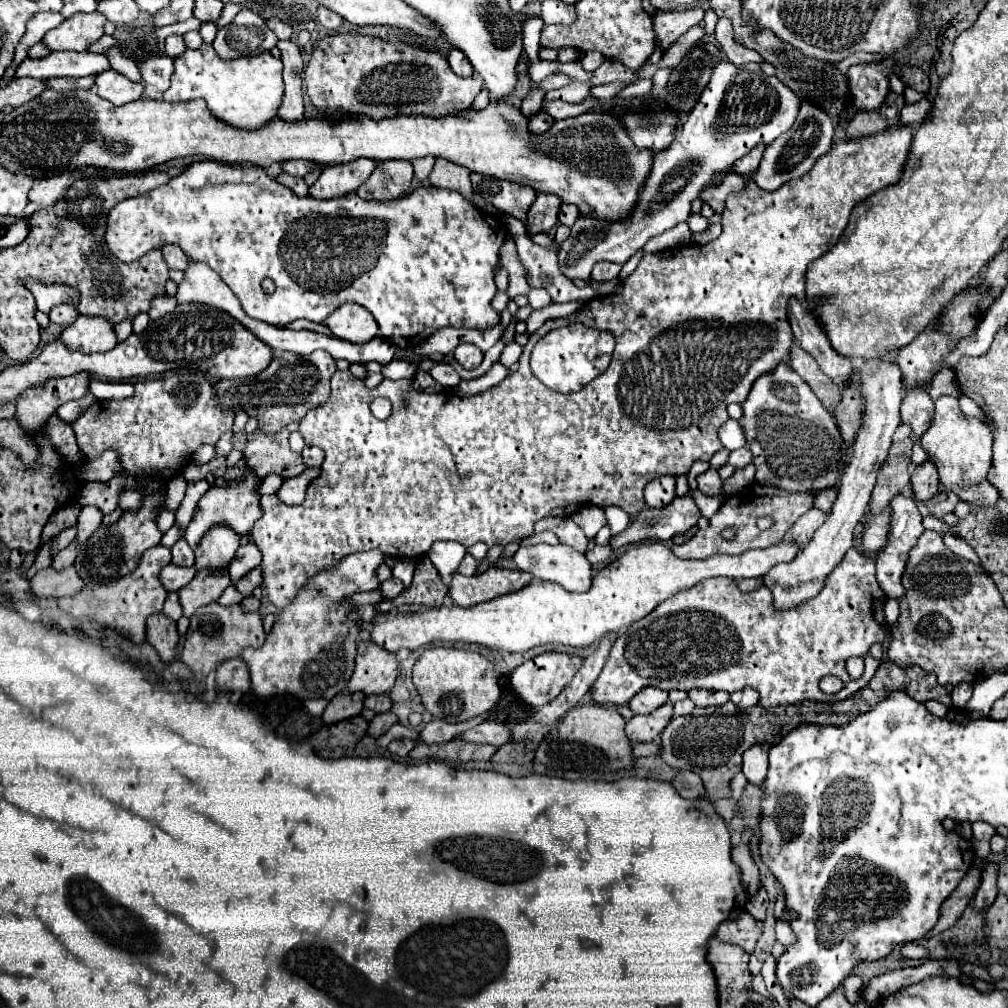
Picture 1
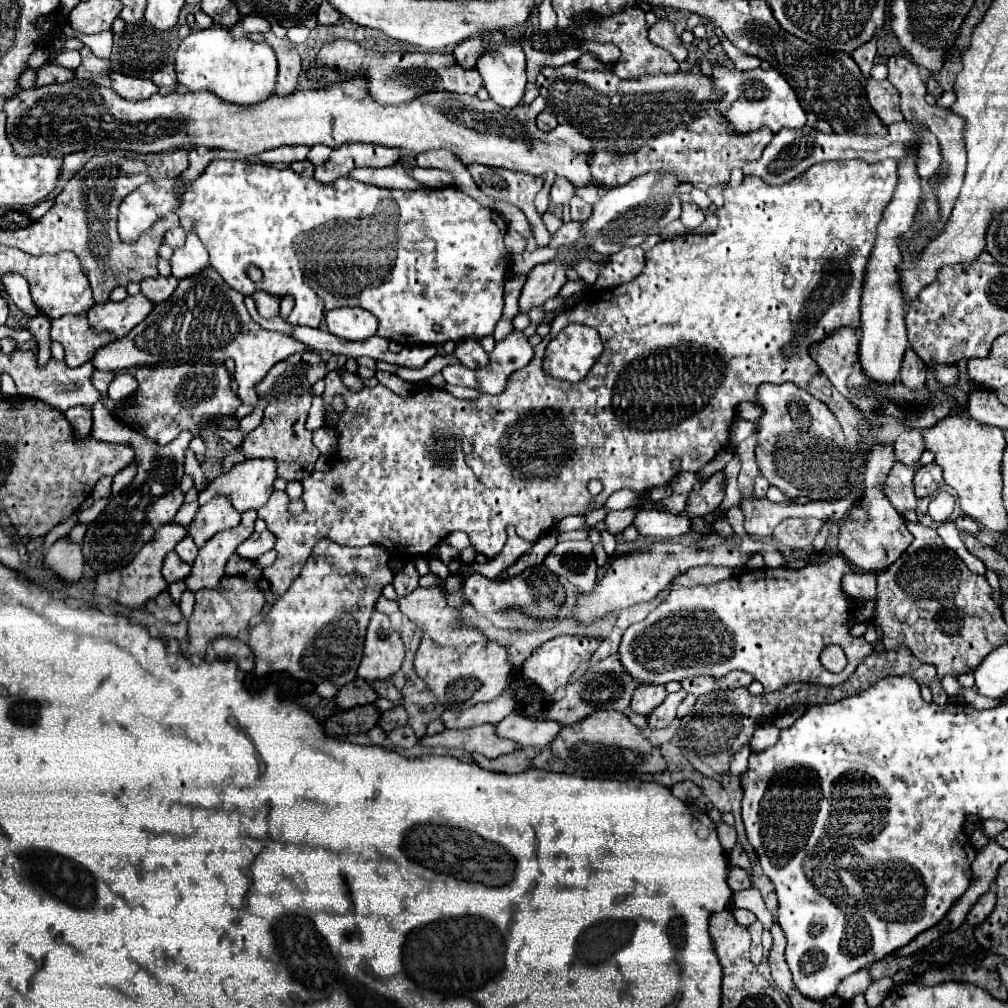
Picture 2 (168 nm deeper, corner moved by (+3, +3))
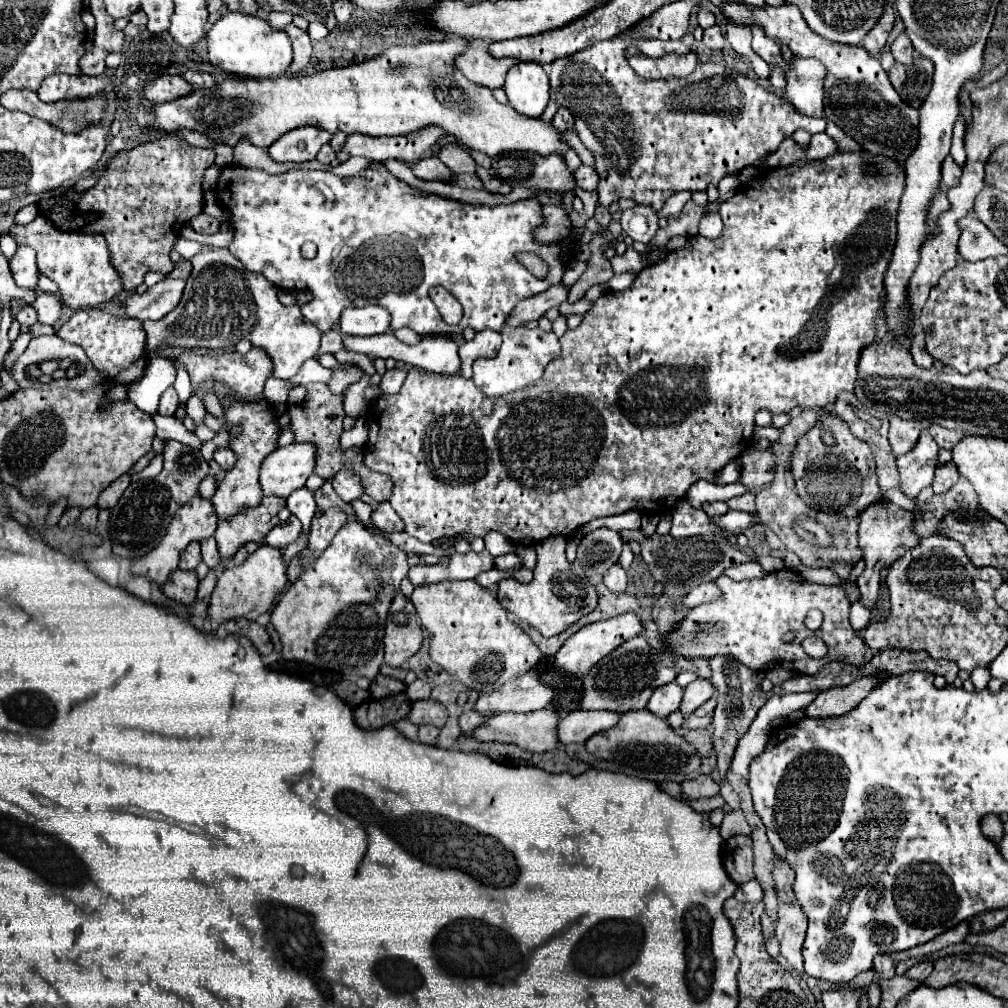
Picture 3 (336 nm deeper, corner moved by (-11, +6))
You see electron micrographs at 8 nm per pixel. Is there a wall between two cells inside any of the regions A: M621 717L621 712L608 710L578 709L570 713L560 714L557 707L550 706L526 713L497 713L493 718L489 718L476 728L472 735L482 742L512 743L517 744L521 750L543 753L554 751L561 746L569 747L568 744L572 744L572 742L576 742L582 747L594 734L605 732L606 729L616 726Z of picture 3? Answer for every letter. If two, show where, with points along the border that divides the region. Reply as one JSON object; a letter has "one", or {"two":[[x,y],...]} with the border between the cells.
{"A":{"two":[[561,714],[556,730],[562,745]]}}

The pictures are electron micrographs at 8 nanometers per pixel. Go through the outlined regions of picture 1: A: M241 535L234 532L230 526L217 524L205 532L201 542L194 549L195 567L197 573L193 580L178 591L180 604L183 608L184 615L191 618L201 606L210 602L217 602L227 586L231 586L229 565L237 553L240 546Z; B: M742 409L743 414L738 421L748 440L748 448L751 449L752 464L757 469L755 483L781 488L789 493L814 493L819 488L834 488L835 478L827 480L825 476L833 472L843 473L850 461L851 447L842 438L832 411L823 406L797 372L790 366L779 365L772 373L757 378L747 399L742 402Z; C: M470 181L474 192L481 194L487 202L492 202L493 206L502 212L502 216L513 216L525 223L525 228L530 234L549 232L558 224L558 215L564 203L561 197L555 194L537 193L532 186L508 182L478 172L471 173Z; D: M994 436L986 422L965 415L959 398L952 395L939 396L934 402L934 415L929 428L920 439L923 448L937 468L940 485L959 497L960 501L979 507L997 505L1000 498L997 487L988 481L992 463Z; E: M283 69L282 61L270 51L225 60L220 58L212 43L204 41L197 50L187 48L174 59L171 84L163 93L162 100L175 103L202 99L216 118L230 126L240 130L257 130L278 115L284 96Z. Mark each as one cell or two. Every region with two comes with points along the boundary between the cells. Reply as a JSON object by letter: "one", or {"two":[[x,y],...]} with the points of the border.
{"A":{"two":[[227,567],[209,568],[205,566],[197,569]]},"B":"one","C":{"two":[[537,193],[536,198],[528,209],[525,223]]},"D":"one","E":"one"}

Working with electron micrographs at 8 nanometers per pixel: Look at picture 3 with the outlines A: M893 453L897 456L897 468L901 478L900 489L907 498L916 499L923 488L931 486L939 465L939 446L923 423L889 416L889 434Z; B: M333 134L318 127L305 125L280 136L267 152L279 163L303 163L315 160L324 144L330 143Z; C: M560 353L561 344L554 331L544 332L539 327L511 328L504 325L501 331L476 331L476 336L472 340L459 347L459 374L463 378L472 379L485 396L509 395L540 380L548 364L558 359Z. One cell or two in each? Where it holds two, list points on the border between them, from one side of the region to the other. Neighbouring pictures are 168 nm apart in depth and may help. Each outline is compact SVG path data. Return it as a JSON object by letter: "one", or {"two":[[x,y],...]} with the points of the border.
{"A":{"two":[[925,427],[913,446],[897,457]]},"B":"one","C":{"two":[[500,331],[502,340],[499,349],[494,356],[480,358],[473,363],[471,378]]}}

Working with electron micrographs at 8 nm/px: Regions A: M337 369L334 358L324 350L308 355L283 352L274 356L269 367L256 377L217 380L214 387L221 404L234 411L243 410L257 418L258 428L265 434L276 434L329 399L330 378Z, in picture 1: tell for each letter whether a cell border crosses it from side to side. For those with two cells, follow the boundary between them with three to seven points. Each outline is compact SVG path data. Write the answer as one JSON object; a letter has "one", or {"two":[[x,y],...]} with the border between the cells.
{"A":"one"}

